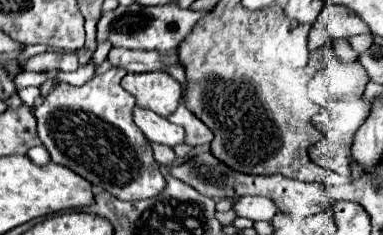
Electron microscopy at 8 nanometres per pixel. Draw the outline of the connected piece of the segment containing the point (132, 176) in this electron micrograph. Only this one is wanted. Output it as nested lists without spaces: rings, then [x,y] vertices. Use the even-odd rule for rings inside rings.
[[[111,67],[107,73],[95,75],[81,87],[55,83],[43,105],[35,109],[35,119],[39,121],[37,131],[47,149],[37,145],[27,155],[39,165],[47,165],[49,161],[65,165],[93,187],[101,187],[117,199],[137,201],[159,195],[165,189],[165,179],[153,159],[149,141],[131,121],[135,99],[119,83],[123,75],[123,69]],[[133,155],[139,163],[133,163]]]

